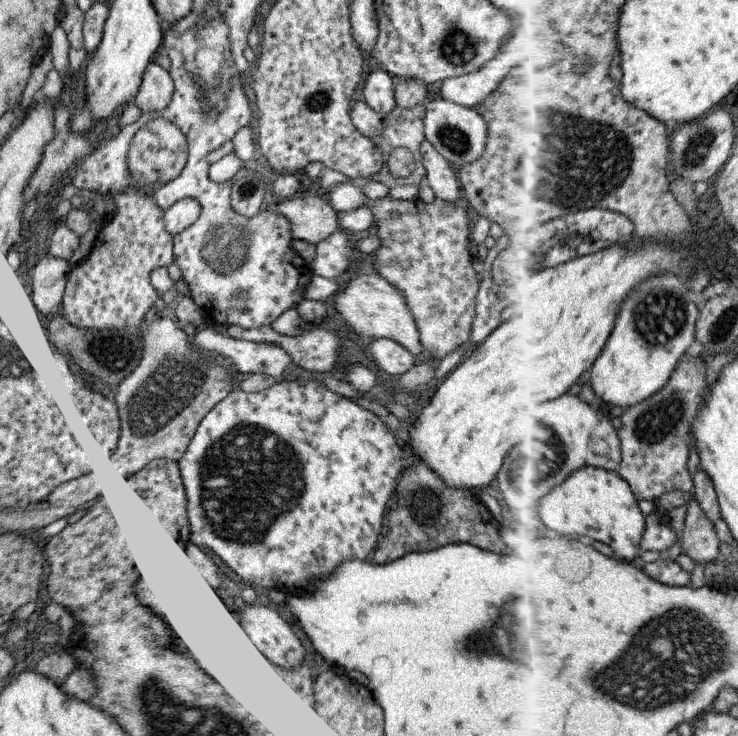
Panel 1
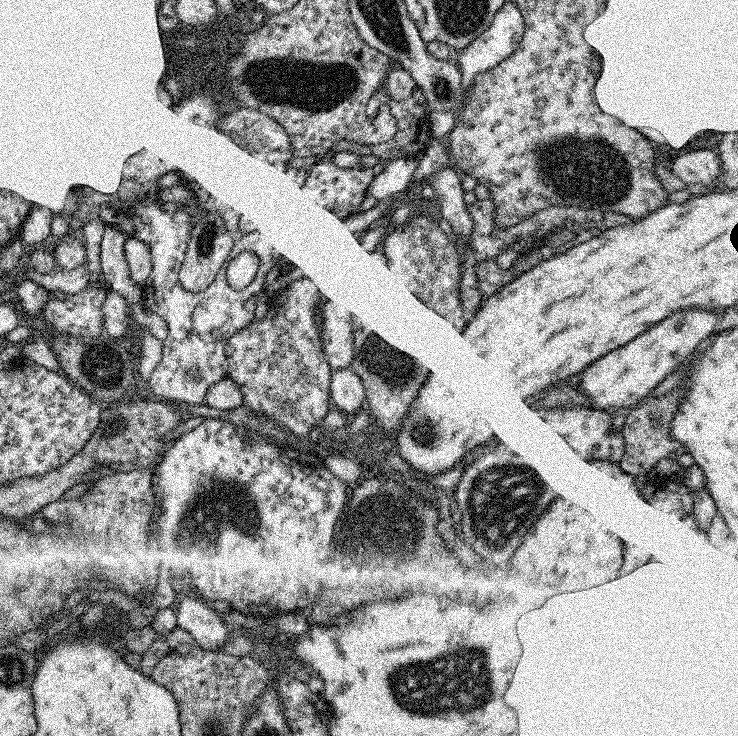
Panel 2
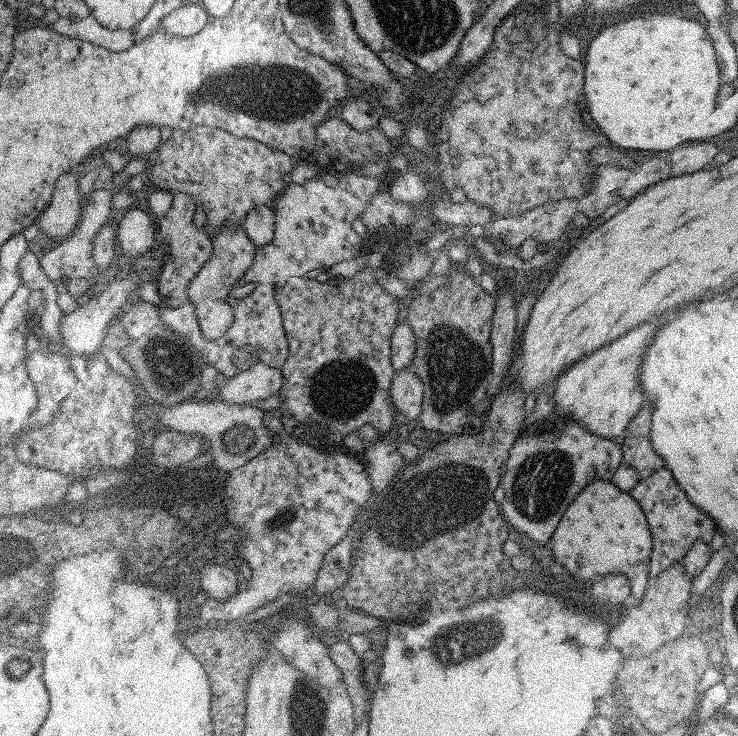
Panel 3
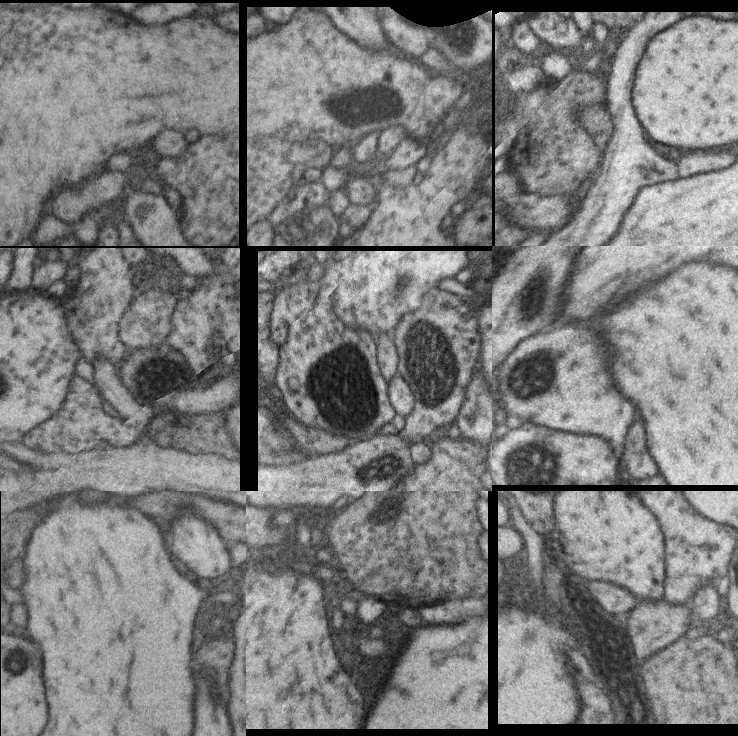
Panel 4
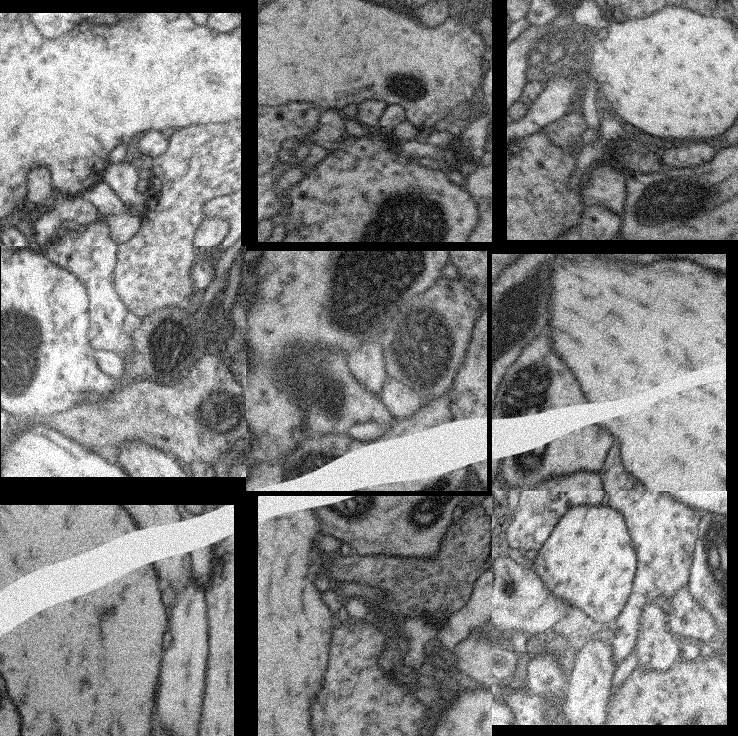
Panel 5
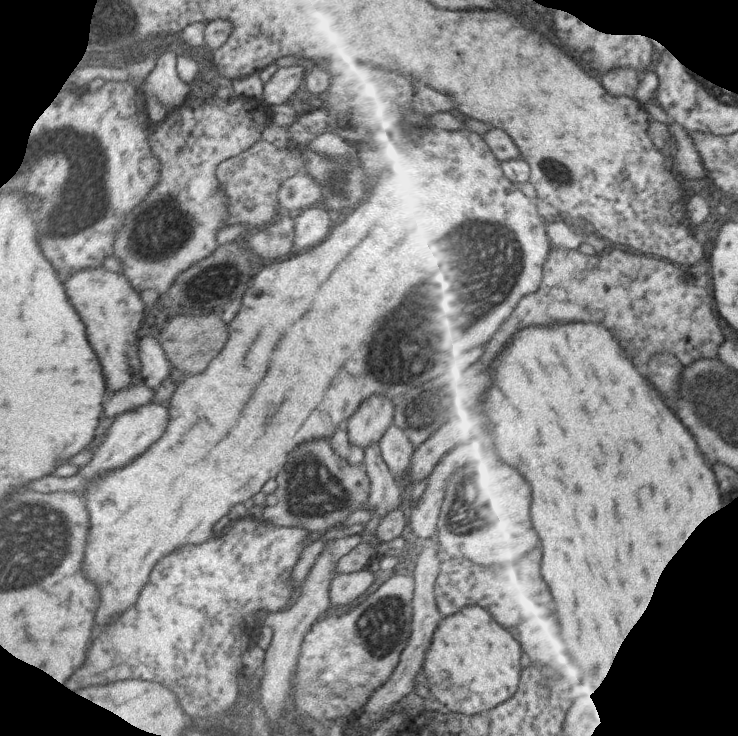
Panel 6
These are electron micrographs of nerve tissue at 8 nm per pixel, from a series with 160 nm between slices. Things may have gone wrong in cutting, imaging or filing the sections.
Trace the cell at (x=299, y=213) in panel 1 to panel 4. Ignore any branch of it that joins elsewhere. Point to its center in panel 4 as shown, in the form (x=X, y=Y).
(x=228, y=180)

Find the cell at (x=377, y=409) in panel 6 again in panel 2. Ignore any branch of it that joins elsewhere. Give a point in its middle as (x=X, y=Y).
(x=337, y=315)

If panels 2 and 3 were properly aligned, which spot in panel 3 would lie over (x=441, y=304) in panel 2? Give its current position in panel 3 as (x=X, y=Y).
(x=465, y=331)

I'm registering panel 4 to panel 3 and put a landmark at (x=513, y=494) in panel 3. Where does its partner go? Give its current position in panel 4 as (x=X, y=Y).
(x=498, y=471)

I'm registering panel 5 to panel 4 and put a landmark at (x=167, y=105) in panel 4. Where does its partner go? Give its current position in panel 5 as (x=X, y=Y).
(x=145, y=106)

